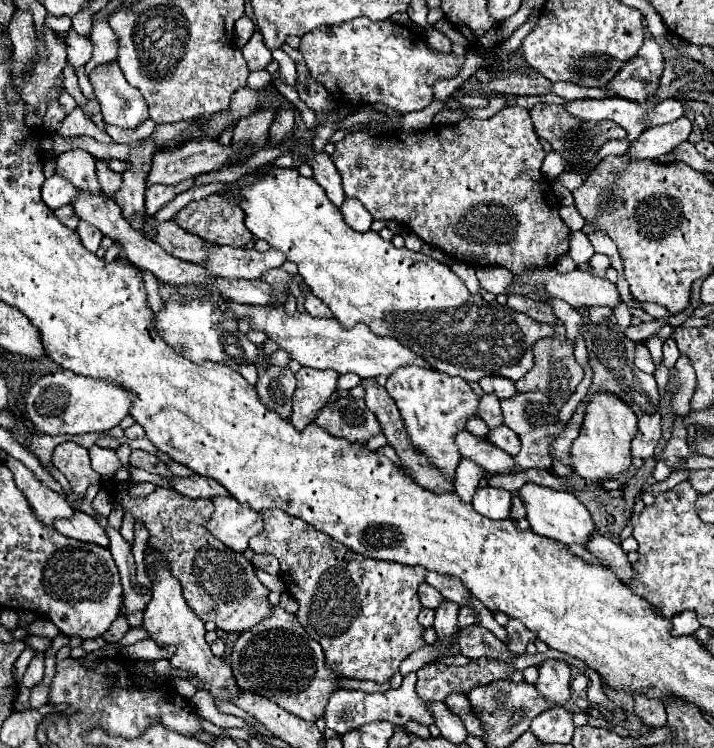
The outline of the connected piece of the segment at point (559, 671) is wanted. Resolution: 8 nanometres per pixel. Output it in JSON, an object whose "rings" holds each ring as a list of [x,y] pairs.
{"rings":[[[546,660],[538,666],[540,678],[536,682],[536,690],[540,692],[542,698],[552,702],[554,706],[566,706],[570,702],[570,666],[562,660]]]}

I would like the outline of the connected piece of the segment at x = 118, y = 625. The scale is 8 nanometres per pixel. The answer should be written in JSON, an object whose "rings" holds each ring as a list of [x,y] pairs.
{"rings":[[[120,614],[120,616],[116,618],[116,622],[112,622],[112,626],[110,626],[102,636],[104,636],[106,642],[116,644],[116,642],[120,642],[120,638],[124,636],[124,632],[126,632],[128,628],[130,628],[130,626],[128,626],[128,622],[126,622],[126,616]]]}

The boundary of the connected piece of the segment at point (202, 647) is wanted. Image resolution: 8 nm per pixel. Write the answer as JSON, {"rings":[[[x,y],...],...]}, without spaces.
{"rings":[[[162,560],[156,562],[156,578],[152,582],[152,600],[148,602],[144,610],[142,628],[160,644],[160,646],[176,646],[178,652],[170,658],[172,668],[180,668],[188,674],[188,678],[198,678],[206,690],[212,694],[214,700],[230,702],[232,698],[240,696],[240,688],[232,676],[230,664],[224,658],[216,658],[210,652],[210,646],[204,640],[204,622],[188,608],[182,596],[180,582],[170,576],[168,566],[164,566]]]}

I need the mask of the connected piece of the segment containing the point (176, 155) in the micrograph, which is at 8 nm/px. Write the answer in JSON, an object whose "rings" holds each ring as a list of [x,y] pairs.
{"rings":[[[216,140],[188,142],[174,152],[158,150],[148,174],[150,184],[178,184],[184,178],[218,170],[232,156],[232,146],[222,148]]]}

